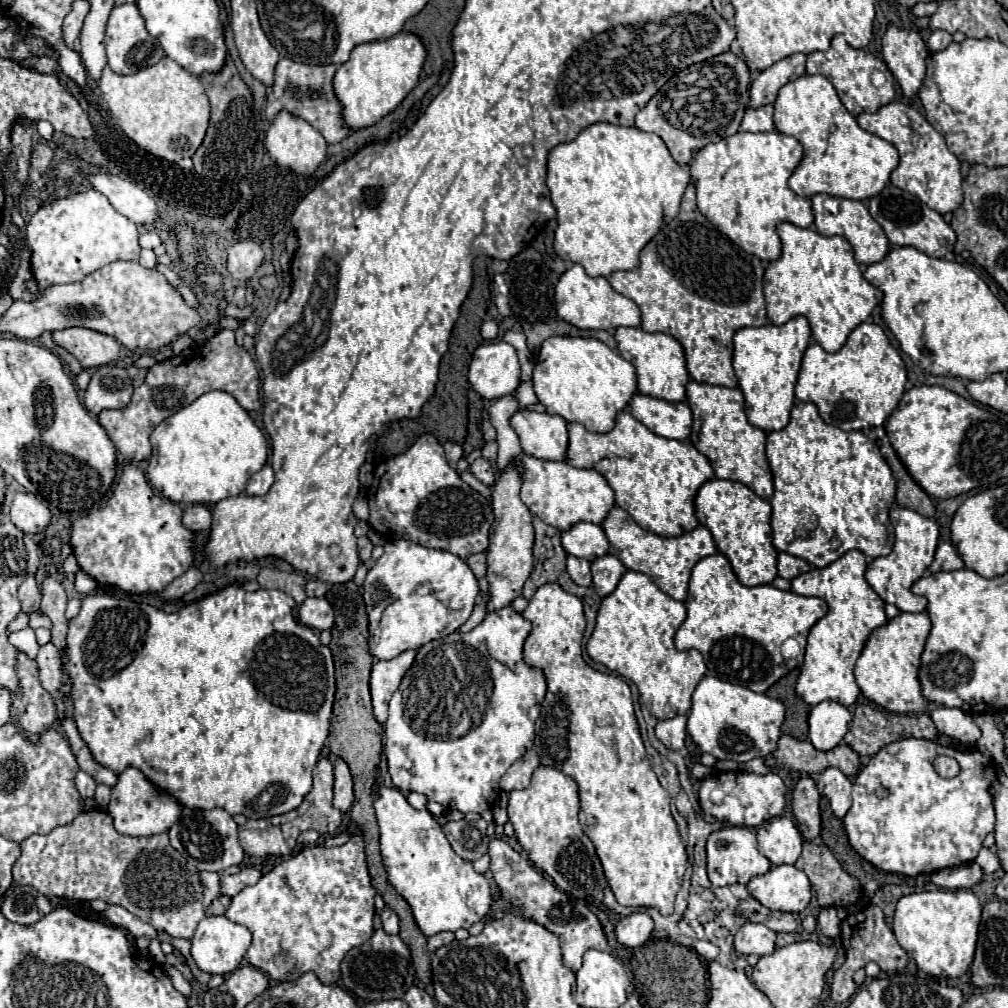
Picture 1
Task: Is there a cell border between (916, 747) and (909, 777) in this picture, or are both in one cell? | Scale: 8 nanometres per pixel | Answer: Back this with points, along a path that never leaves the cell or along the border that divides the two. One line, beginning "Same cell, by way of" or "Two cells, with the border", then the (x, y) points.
Same cell, by way of (915, 762)

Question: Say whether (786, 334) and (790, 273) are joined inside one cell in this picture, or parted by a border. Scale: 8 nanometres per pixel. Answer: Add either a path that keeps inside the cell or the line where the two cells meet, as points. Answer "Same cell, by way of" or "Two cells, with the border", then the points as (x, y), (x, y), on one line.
Two cells, with the border (768, 322), (782, 325), (797, 315), (805, 316), (810, 323), (812, 342)

